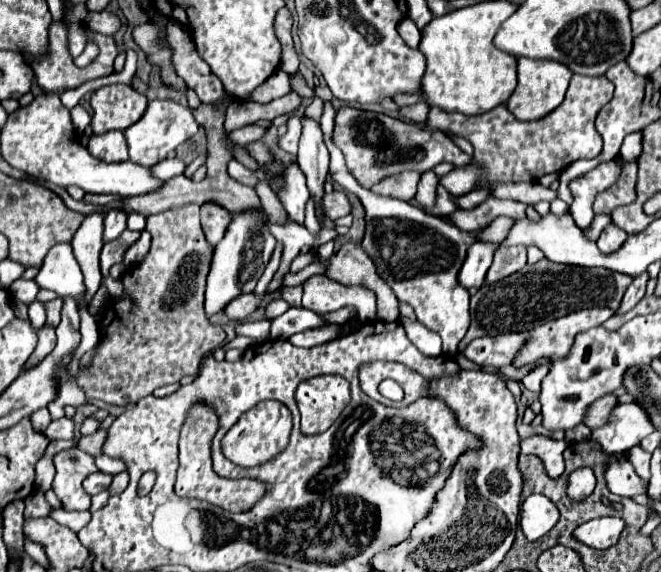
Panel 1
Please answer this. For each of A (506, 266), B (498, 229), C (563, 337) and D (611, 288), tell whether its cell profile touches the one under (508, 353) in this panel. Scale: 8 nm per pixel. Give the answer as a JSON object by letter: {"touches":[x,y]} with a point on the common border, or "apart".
{"A":"apart","B":"apart","C":{"touches":[522,348]},"D":{"touches":[494,334]}}

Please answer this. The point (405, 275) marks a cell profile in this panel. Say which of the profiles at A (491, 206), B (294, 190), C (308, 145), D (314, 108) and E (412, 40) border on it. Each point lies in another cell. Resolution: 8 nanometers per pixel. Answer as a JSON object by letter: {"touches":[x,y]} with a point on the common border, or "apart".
{"A":{"touches":[457,227]},"B":"apart","C":{"touches":[326,147]},"D":{"touches":[322,112]},"E":"apart"}

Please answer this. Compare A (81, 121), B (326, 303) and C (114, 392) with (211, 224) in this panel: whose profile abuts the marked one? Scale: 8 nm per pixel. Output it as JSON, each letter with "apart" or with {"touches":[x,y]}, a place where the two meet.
{"A":"apart","B":"apart","C":{"touches":[203,231]}}

